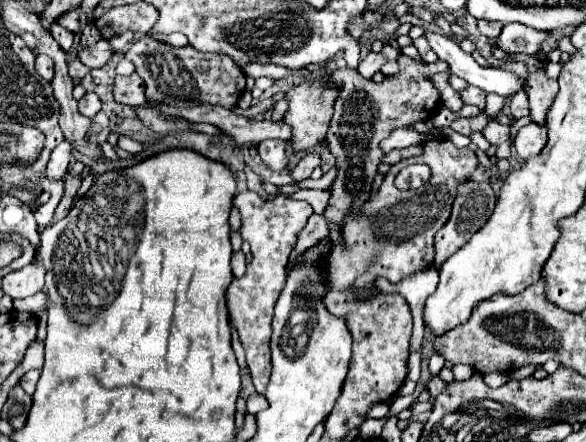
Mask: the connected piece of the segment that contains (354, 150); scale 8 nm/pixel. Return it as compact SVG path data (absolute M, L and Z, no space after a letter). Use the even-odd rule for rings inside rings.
M400 55L400 71L396 75L386 77L382 83L374 83L370 79L364 79L354 69L336 69L332 75L332 81L340 85L340 97L336 99L336 113L332 117L332 125L328 129L328 147L332 155L336 157L338 175L332 181L330 187L330 201L324 215L313 213L306 226L300 231L298 241L288 259L290 273L296 257L301 255L307 248L314 246L317 242L329 237L330 227L328 221L336 221L338 227L342 227L344 211L348 211L352 205L362 205L364 199L370 197L372 179L376 175L376 167L384 157L384 151L380 149L380 141L388 137L398 127L408 127L418 121L428 121L434 111L440 107L442 97L440 91L432 85L432 75L442 73L448 69L448 63L436 61L418 65L414 59Z

